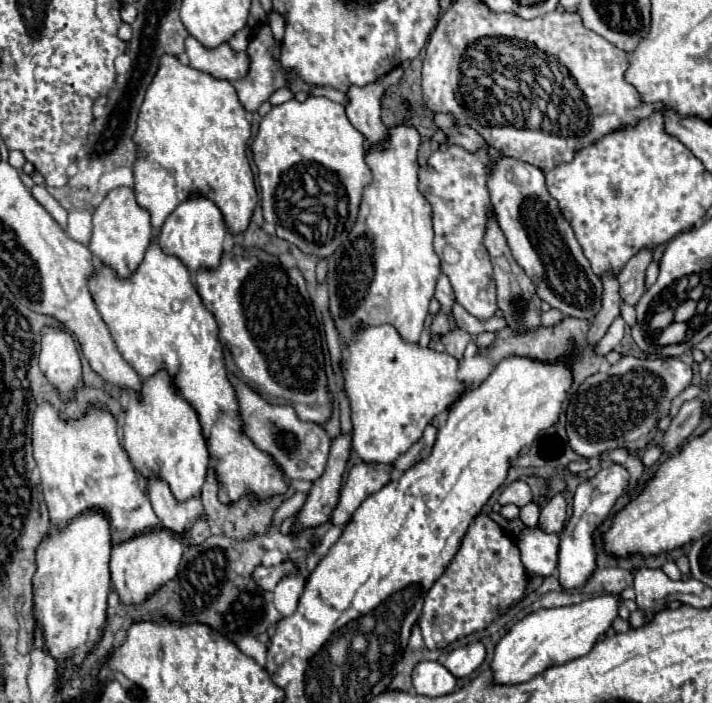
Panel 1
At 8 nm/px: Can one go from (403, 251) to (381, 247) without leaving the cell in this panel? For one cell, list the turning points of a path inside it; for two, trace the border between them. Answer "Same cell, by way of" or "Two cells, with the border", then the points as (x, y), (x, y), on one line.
Same cell, by way of (394, 236)

